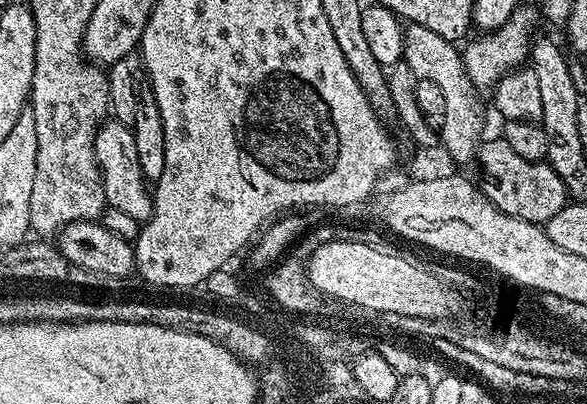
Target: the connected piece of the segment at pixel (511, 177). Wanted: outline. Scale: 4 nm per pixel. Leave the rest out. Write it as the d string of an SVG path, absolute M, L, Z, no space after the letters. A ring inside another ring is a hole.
M496 135L493 141L487 141L478 149L479 180L482 182L484 194L490 199L490 203L494 203L494 207L498 207L498 211L514 219L543 226L569 204L570 194L563 179L547 161L522 159L522 155L516 154L503 136Z

